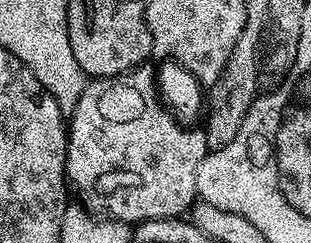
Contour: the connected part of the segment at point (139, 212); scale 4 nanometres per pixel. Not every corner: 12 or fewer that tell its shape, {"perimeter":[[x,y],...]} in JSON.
{"perimeter":[[153,69],[85,83],[67,121],[79,203],[135,226],[197,199],[203,131]]}

